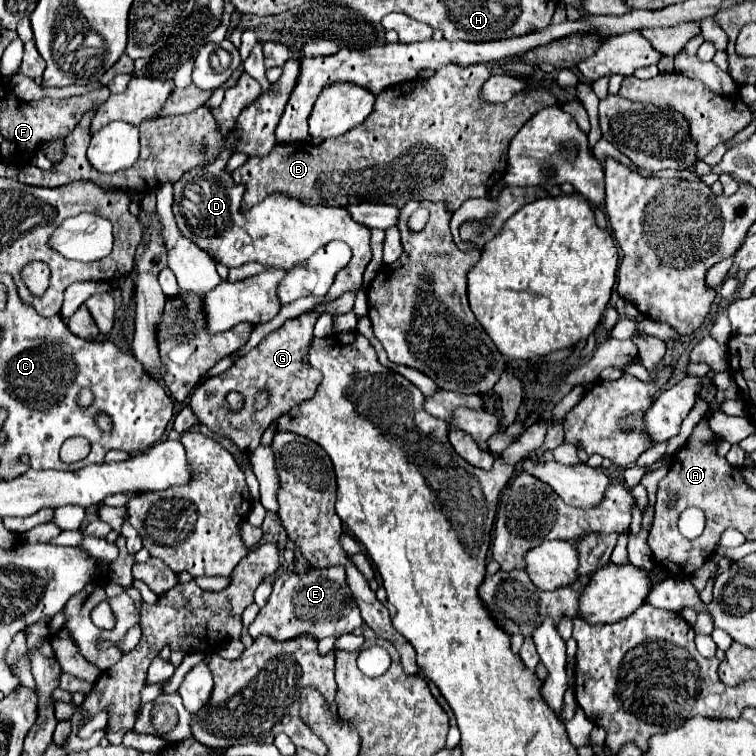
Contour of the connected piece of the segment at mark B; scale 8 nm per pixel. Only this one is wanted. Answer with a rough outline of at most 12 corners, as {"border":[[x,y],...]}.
{"border":[[484,64],[376,96],[322,144],[232,172],[244,210],[484,198],[506,144],[558,100],[482,104]]}

